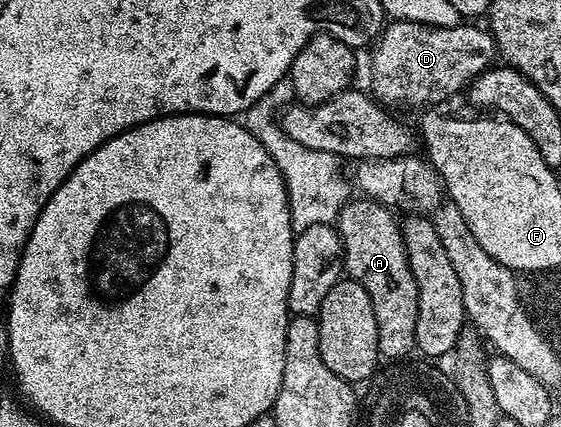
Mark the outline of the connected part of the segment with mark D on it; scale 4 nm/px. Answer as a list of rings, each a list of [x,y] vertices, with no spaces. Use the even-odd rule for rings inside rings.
[[[390,20],[382,28],[380,36],[372,42],[372,49],[373,89],[371,88],[371,93],[378,102],[389,107],[394,107],[393,105],[440,106],[437,105],[440,101],[447,100],[452,93],[459,92],[461,88],[464,90],[473,78],[490,68],[494,64],[497,53],[492,32],[485,27],[480,29],[477,23],[460,23],[453,28],[441,28],[401,20]]]

